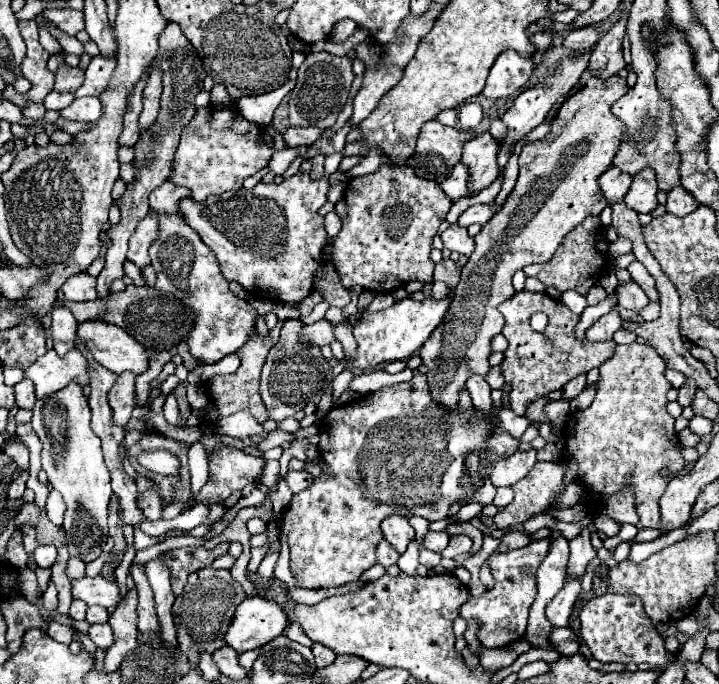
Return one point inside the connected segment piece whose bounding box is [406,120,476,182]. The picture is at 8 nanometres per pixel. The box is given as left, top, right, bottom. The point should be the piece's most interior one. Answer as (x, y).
(439, 147)

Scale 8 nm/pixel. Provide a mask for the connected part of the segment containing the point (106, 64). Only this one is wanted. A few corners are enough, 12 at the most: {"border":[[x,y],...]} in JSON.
{"border":[[94,56],[80,96],[98,96],[116,68],[114,58]]}

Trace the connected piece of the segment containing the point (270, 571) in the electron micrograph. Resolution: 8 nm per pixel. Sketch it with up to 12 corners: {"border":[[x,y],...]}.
{"border":[[278,552],[266,556],[256,572],[265,582],[260,590],[268,588],[274,576]]}

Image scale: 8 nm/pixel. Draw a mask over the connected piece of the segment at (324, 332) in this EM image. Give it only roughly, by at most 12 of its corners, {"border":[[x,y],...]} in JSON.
{"border":[[318,320],[304,326],[304,340],[312,346],[336,340],[332,324]]}

